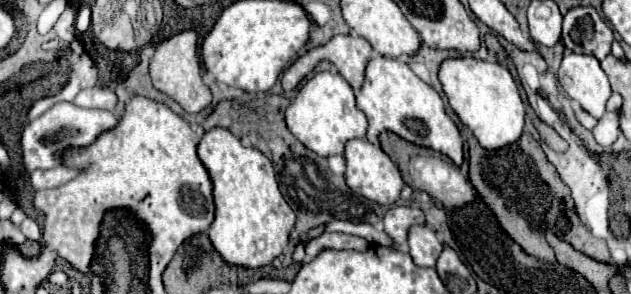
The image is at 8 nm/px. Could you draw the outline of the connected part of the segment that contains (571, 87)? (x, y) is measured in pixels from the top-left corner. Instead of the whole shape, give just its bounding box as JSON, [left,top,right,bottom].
[558,53,612,119]

